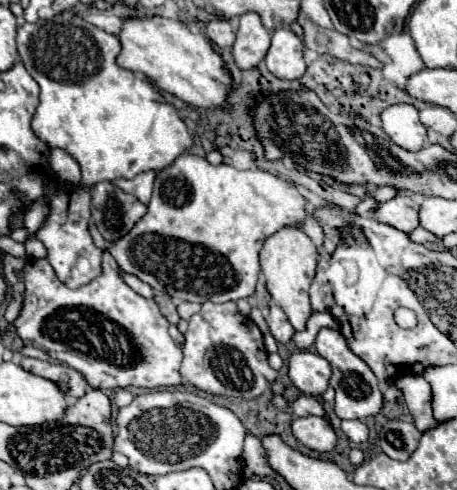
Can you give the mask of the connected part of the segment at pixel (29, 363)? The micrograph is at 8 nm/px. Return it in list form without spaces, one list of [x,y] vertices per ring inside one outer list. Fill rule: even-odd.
[[[22,358],[20,366],[28,372],[56,382],[62,388],[62,392],[70,398],[80,398],[86,392],[86,380],[82,378],[82,374],[78,374],[74,368],[66,364],[52,364],[38,358]]]

